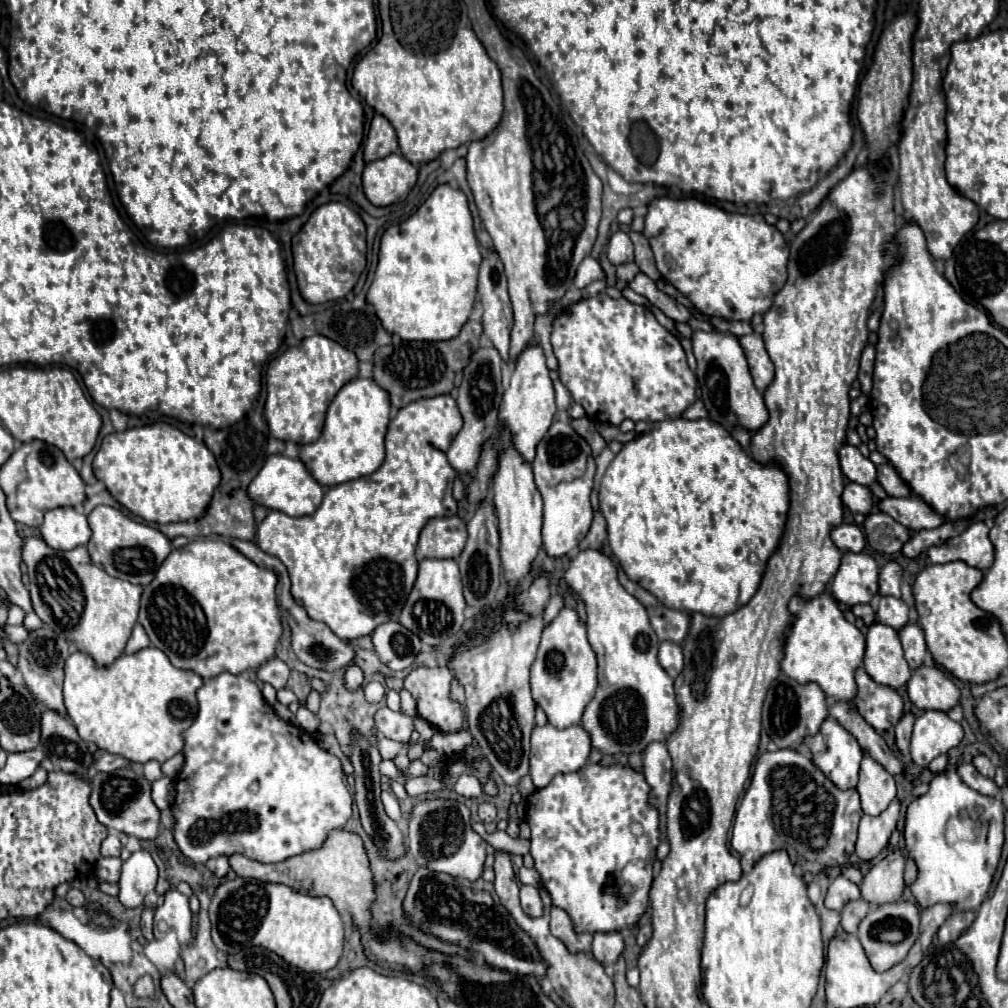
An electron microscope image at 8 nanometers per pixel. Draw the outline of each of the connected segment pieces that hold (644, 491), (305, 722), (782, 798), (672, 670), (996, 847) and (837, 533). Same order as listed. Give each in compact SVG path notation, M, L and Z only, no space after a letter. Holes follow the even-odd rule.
M687 418L669 419L659 422L657 428L639 434L635 440L623 444L621 452L613 458L609 468L605 470L601 478L601 488L599 488L599 504L601 512L607 520L607 532L609 532L609 546L623 566L625 574L639 582L645 590L649 590L661 604L673 610L687 610L687 612L701 612L705 616L725 616L725 612L735 612L741 608L741 604L747 604L757 592L765 564L769 556L777 550L777 544L781 540L785 520L787 520L787 510L789 510L789 484L787 484L787 474L777 462L755 462L751 454L731 438L731 434L717 422L709 418L698 420L688 420Z
M301 704L295 714L295 726L309 734L315 734L319 730L319 718L315 712L309 712L309 708L305 704Z
M795 750L765 752L755 762L751 784L735 814L731 846L739 854L751 852L755 860L759 860L761 856L773 850L795 850L807 872L821 872L827 866L845 866L849 862L849 856L855 852L857 826L859 826L861 816L863 816L863 810L861 810L859 794L855 788L839 790L801 752L795 752Z
M661 642L659 664L667 670L671 678L677 678L683 670L683 648L675 642Z
M947 768L933 776L929 790L907 806L903 828L905 852L919 868L917 880L909 886L919 908L929 908L933 904L953 904L955 910L975 910L981 906L1001 858L1005 812L999 798L985 796L969 788L959 778L955 768ZM963 810L975 810L979 814L979 838L975 842L947 844L945 824Z
M839 524L831 530L835 546L843 552L861 552L865 548L865 536L857 524Z

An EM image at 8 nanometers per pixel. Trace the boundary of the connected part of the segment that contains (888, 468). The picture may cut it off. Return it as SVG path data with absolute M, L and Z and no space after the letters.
M891 464L877 466L877 480L887 490L889 496L909 496L911 494L909 486L901 480L901 476L897 474L897 470Z

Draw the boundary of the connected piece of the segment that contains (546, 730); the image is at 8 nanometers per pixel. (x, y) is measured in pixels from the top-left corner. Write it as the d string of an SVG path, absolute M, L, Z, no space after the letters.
M545 724L543 728L535 726L531 734L531 758L529 758L529 774L533 778L535 788L545 788L553 776L577 772L587 764L591 752L591 740L589 734L581 726L569 726L569 728L555 728L551 724Z

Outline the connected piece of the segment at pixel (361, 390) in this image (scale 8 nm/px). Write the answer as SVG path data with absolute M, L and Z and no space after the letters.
M355 378L347 382L329 404L325 428L317 442L305 444L299 458L311 470L321 486L335 486L373 474L385 460L385 432L389 424L389 392L373 378Z

